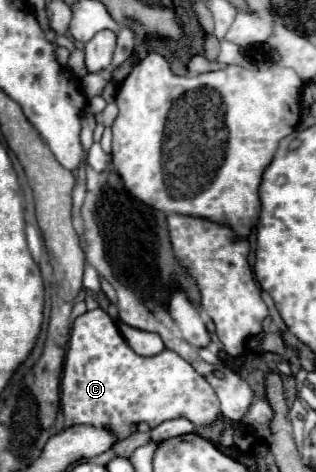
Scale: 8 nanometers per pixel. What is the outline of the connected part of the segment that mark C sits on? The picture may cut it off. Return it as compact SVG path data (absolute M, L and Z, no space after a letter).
M100 307L86 311L74 321L60 387L66 427L108 427L118 441L126 439L130 427L140 421L156 427L162 421L186 417L194 425L210 425L220 415L214 389L188 361L170 349L154 357L136 355L122 339L116 323Z

